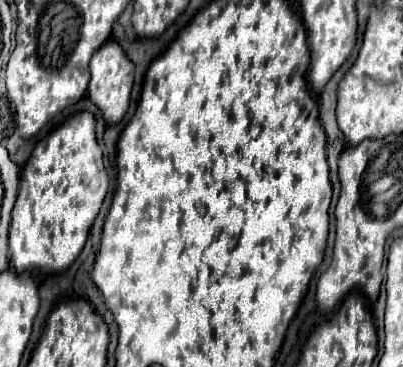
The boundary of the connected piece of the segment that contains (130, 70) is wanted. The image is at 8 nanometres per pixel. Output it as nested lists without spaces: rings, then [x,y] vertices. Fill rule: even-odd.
[[[108,39],[100,49],[94,51],[90,59],[90,85],[88,85],[88,97],[96,107],[102,111],[106,123],[118,123],[122,121],[124,113],[128,111],[130,91],[132,91],[132,79],[134,79],[134,63],[128,59],[124,49],[118,41]]]

